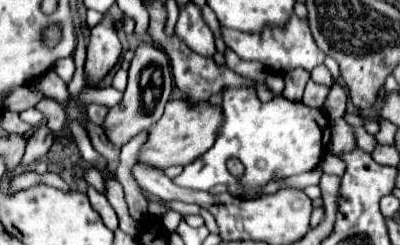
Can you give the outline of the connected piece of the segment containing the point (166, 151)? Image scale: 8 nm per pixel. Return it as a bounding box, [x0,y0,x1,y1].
[139,101,221,169]

